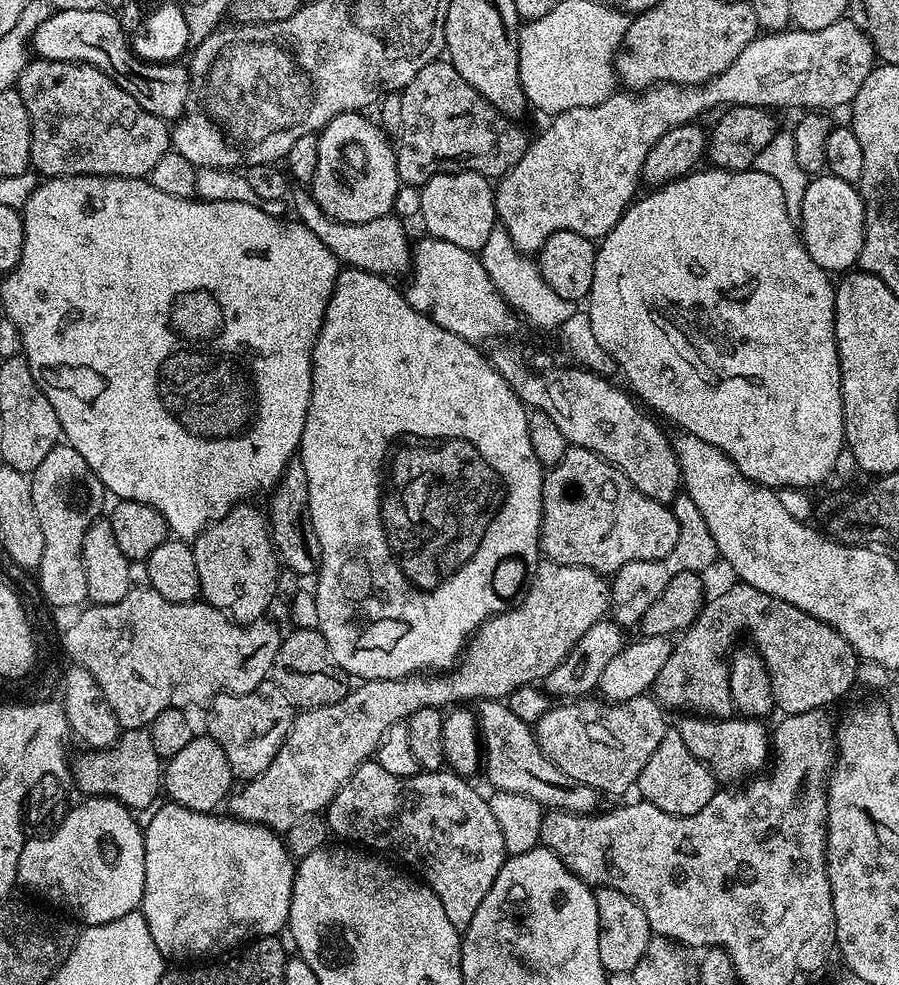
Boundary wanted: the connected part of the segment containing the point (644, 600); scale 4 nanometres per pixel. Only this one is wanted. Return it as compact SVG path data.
M681 494L672 501L670 507L674 518L678 518L680 523L680 533L678 542L674 542L674 550L670 550L666 558L658 558L650 562L626 562L626 566L619 568L611 577L610 604L612 609L610 616L625 630L631 630L635 624L637 627L643 621L646 610L650 610L658 594L662 594L662 590L670 586L670 578L674 578L674 574L683 572L704 574L707 573L706 570L712 563L717 563L716 543L710 536L710 529L706 526L702 514L698 514L698 506L694 506L689 496Z

